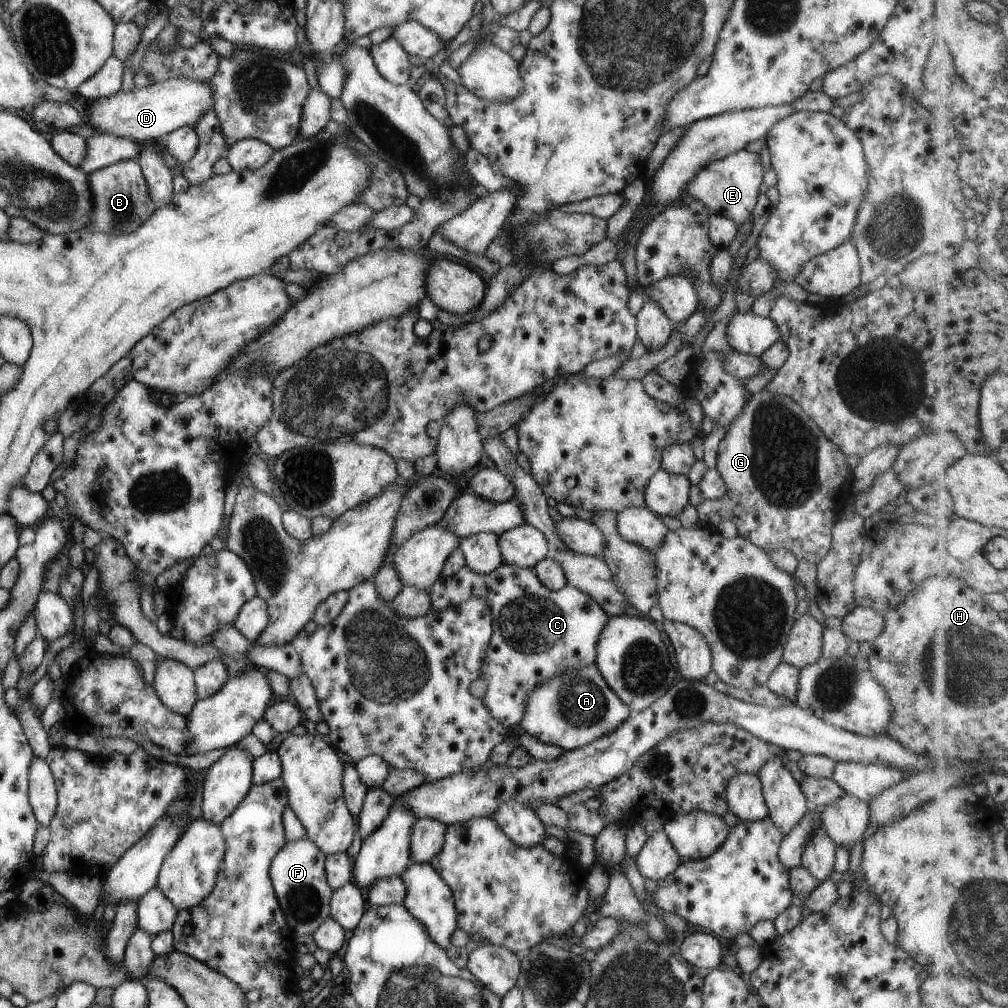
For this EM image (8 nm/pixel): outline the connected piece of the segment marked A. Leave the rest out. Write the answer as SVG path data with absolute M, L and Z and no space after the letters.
M595 663L577 666L573 670L567 668L561 674L555 674L531 690L523 702L523 716L516 724L517 728L543 744L564 751L581 748L601 736L611 734L631 713L607 686Z

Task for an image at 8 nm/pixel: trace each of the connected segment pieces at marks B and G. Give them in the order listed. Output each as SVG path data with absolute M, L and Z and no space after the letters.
M135 159L120 160L94 170L87 175L91 192L91 222L84 229L103 234L131 234L156 209L149 198L147 183L143 180L139 163Z
M761 389L747 398L747 402L745 402L743 408L739 410L739 416L733 418L733 422L725 429L723 438L718 442L714 469L723 479L725 492L721 498L715 500L703 499L703 502L699 506L696 506L697 518L702 526L707 525L712 529L715 529L721 520L731 520L736 526L736 534L741 538L746 538L753 546L757 546L757 548L765 550L768 553L781 549L789 550L797 560L803 559L816 565L829 552L832 539L835 504L823 504L823 498L829 498L827 494L837 494L837 490L843 488L843 484L847 482L851 467L845 462L845 456L846 454L839 452L837 446L821 432L818 426L815 426L811 418L791 398L779 394L769 394L767 390Z

